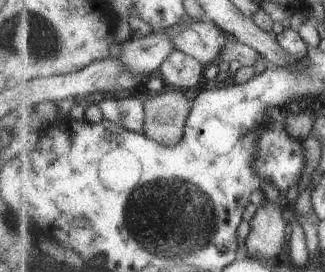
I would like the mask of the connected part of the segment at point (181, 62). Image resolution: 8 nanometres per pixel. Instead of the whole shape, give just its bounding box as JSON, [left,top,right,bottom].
[160,51,206,91]

